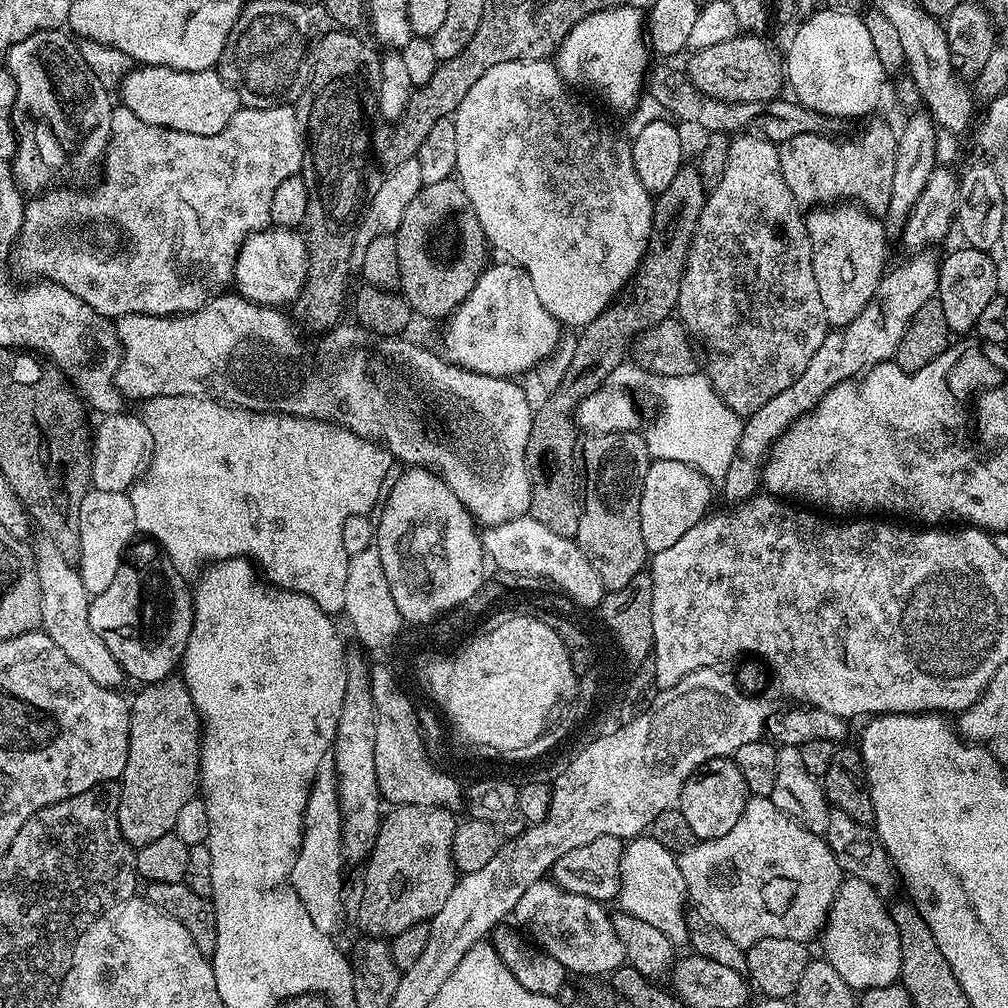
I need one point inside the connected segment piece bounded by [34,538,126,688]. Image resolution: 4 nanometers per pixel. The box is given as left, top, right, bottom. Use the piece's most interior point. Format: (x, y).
(65, 620)

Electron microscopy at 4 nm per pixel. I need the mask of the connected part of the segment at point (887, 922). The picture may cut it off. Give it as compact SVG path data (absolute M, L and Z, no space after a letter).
M853 876L841 879L824 922L823 959L827 960L857 993L897 983L902 966L902 942L889 905L883 897L865 889Z

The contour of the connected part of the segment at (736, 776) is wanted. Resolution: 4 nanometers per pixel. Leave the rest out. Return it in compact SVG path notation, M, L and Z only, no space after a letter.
M723 756L706 762L690 777L686 786L682 786L678 807L697 841L713 840L734 830L738 818L742 818L742 810L748 797L748 787L746 778L742 778L742 770L738 770L735 759Z

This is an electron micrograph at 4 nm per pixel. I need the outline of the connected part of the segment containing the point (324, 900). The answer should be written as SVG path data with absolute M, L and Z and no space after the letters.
M321 767L312 789L308 791L308 801L304 811L304 833L298 858L292 871L292 888L298 894L310 922L318 930L336 934L344 920L344 860L343 822L340 814L339 794L336 792L336 773L331 767Z

